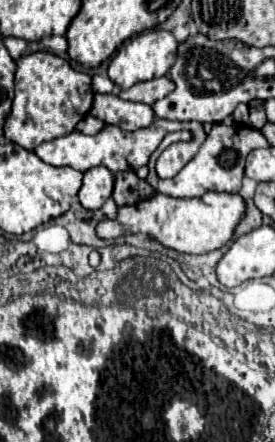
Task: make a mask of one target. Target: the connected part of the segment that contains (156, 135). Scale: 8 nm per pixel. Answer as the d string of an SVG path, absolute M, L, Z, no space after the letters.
M158 118L148 128L134 130L134 132L120 130L118 126L112 126L112 124L106 124L104 130L100 130L100 134L94 134L94 136L80 134L78 130L74 130L74 132L70 132L66 136L56 138L56 140L42 142L34 152L46 164L52 164L52 166L70 166L70 168L80 170L80 172L86 172L86 170L90 170L94 166L106 166L112 172L128 172L128 170L136 172L140 166L148 164L150 154L158 148L162 138L168 132L174 132L174 130L190 130L194 134L194 140L200 142L200 146L206 140L206 132L204 132L200 122L172 122L172 120Z

